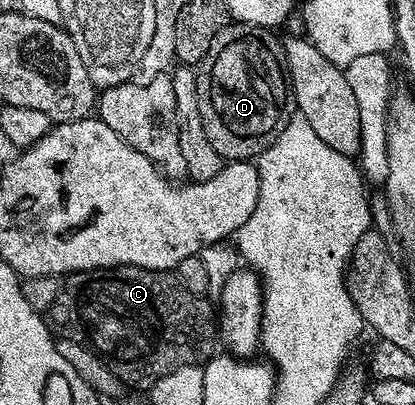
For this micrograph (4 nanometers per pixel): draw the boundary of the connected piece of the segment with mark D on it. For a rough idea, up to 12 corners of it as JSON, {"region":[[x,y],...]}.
{"region":[[230,23],[197,69],[211,147],[249,161],[295,102],[272,29]]}

